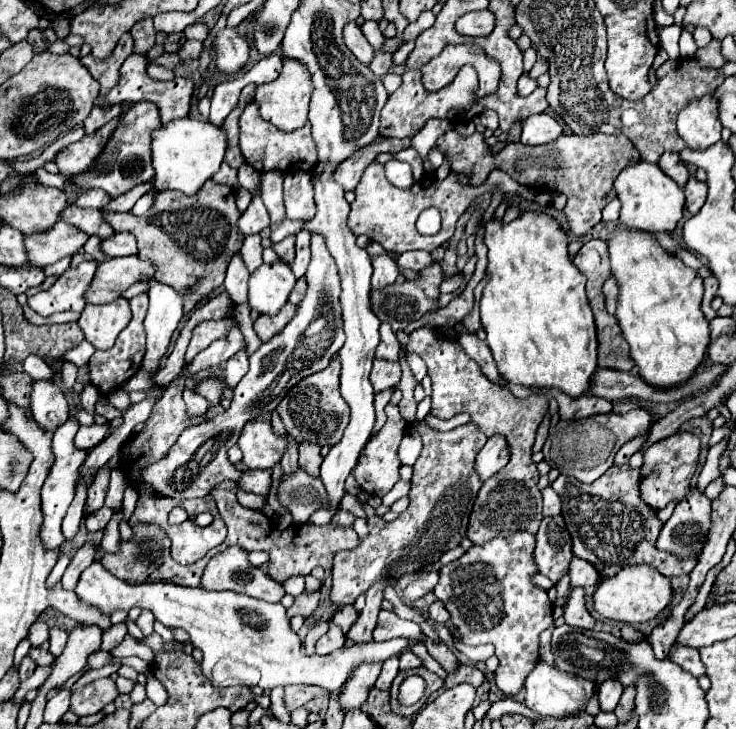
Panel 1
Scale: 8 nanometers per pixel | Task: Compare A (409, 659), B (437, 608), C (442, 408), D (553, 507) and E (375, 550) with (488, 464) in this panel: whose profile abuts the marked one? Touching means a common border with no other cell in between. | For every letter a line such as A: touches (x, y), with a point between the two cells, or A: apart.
A: apart
B: apart
C: touches (510, 453)
D: apart
E: touches (474, 462)

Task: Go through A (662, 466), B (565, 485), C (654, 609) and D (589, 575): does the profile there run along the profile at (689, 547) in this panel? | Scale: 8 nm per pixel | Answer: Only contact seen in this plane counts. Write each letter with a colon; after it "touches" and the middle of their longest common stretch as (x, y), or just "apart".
A: touches (685, 496)
B: touches (668, 551)
C: apart
D: apart

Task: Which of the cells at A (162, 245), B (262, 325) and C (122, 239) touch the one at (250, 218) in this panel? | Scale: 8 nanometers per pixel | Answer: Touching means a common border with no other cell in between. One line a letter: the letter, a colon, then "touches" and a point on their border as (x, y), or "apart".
A: touches (238, 226)
B: apart
C: apart

